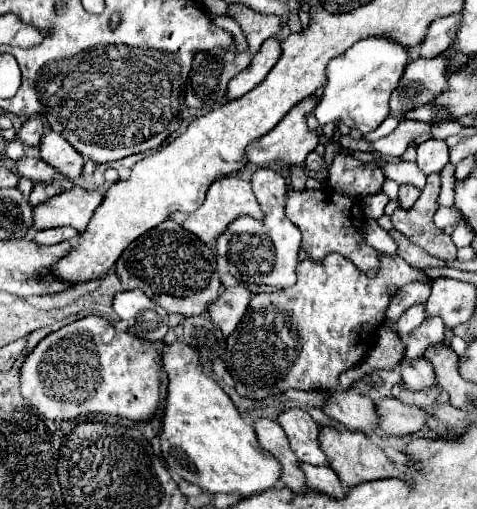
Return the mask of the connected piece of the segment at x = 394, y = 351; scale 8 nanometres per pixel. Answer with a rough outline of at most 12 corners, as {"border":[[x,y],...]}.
{"border":[[393,326],[379,330],[375,350],[341,374],[347,390],[361,376],[401,362],[405,344]]}

